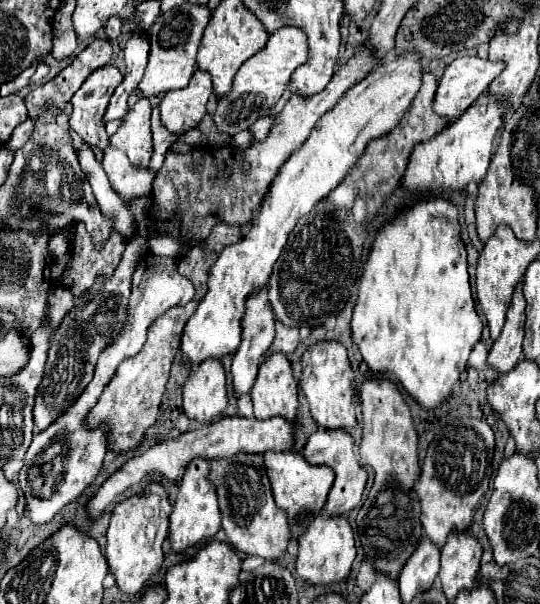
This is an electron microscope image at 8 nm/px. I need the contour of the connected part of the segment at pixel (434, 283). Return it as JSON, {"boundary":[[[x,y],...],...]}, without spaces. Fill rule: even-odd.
{"boundary":[[[442,199],[416,203],[412,209],[384,225],[374,239],[372,253],[364,265],[360,295],[350,321],[352,341],[372,373],[392,373],[410,397],[426,411],[438,409],[448,401],[452,387],[460,381],[460,373],[466,371],[474,345],[482,337],[484,325],[474,307],[466,267],[456,207]]]}

